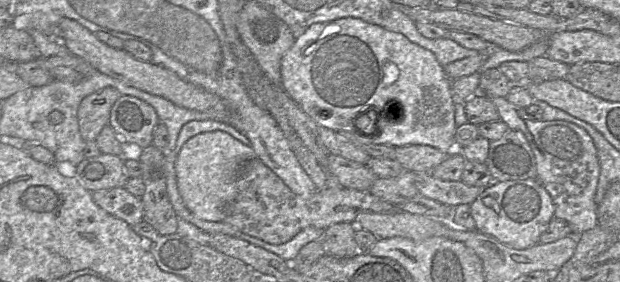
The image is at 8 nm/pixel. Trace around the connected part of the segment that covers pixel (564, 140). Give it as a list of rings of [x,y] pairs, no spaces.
[[[493,97],[490,99],[499,112],[500,120],[504,121],[511,130],[522,131],[529,142],[536,161],[536,178],[552,199],[554,217],[566,221],[574,236],[579,236],[583,232],[594,228],[597,225],[598,208],[598,205],[594,201],[594,197],[600,173],[600,165],[596,146],[587,131],[578,125],[565,120],[531,120],[528,118],[525,108],[512,104],[507,98]]]

